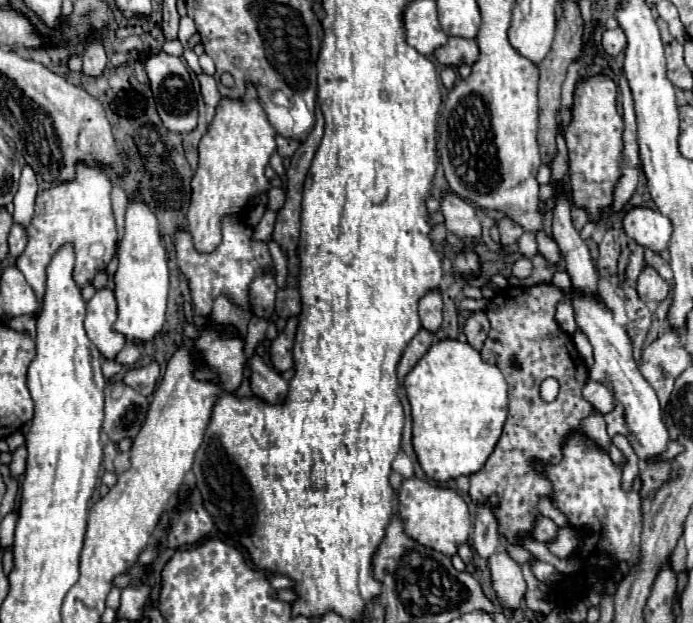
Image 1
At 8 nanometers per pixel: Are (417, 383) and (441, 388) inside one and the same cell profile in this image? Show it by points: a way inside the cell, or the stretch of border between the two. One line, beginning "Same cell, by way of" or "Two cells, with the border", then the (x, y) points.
Same cell, by way of (429, 381)

